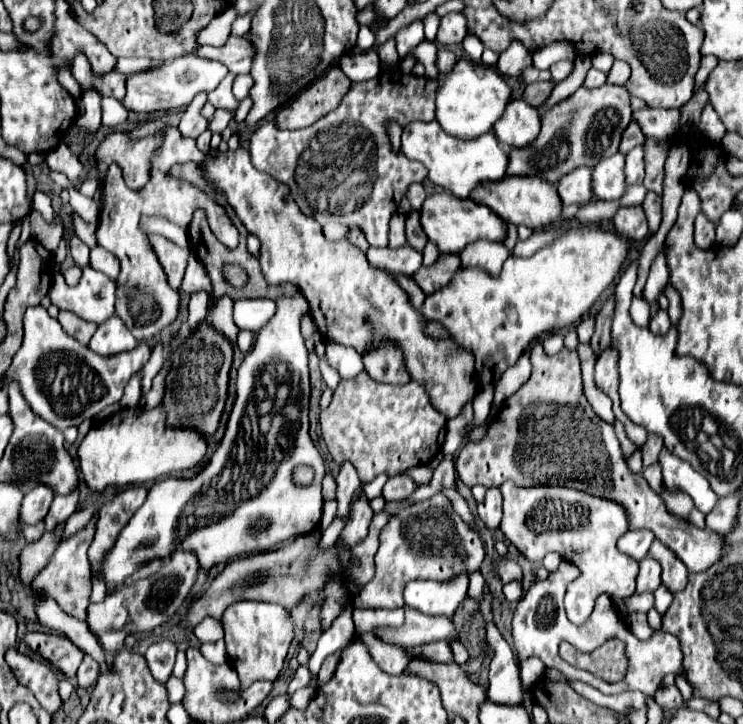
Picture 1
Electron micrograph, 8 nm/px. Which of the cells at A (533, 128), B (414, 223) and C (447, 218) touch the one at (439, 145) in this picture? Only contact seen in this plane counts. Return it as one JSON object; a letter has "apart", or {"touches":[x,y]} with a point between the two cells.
{"A":{"touches":[498,140]},"B":"apart","C":{"touches":[458,196]}}

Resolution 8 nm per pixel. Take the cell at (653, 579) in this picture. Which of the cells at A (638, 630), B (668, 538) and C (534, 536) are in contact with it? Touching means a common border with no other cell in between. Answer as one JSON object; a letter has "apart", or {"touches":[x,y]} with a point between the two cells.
{"A":"apart","B":"apart","C":{"touches":[636,575]}}

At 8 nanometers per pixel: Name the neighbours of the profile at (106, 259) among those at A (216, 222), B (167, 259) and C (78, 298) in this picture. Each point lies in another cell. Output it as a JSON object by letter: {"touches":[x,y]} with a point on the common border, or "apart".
{"A":{"touches":[113,255]},"B":"apart","C":{"touches":[101,272]}}

